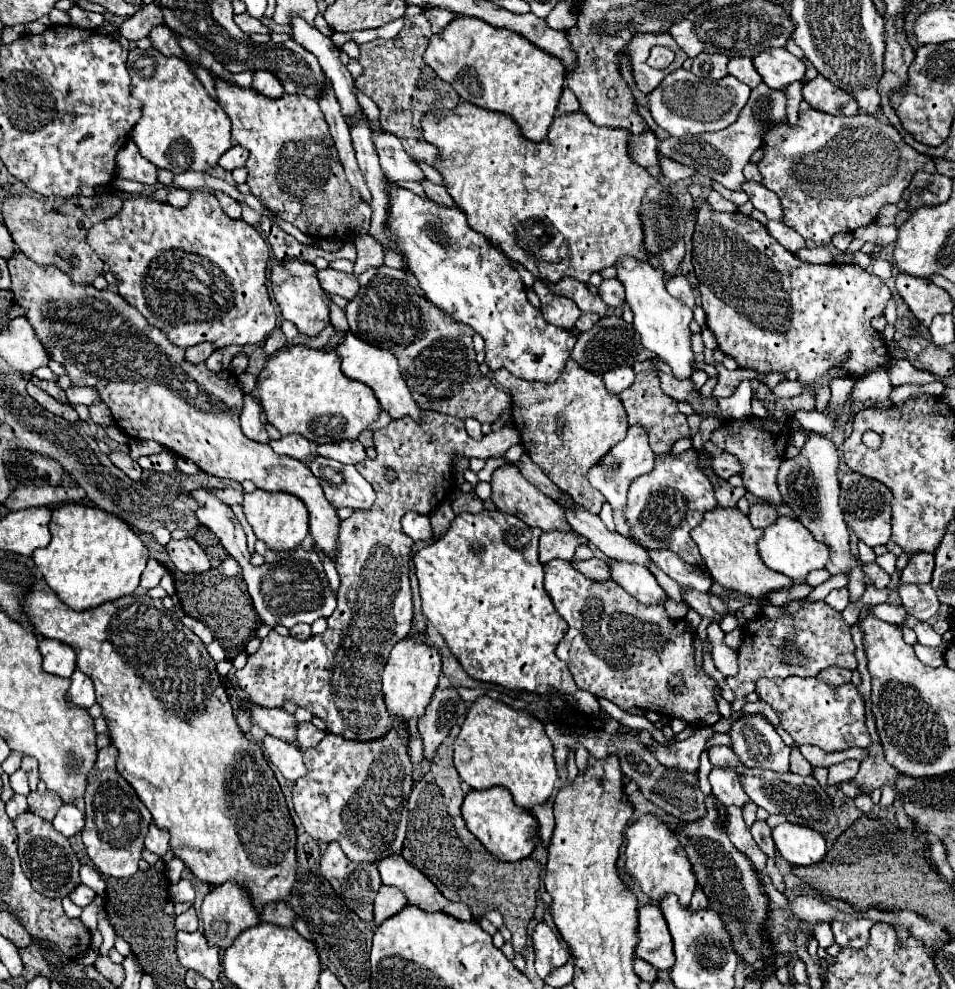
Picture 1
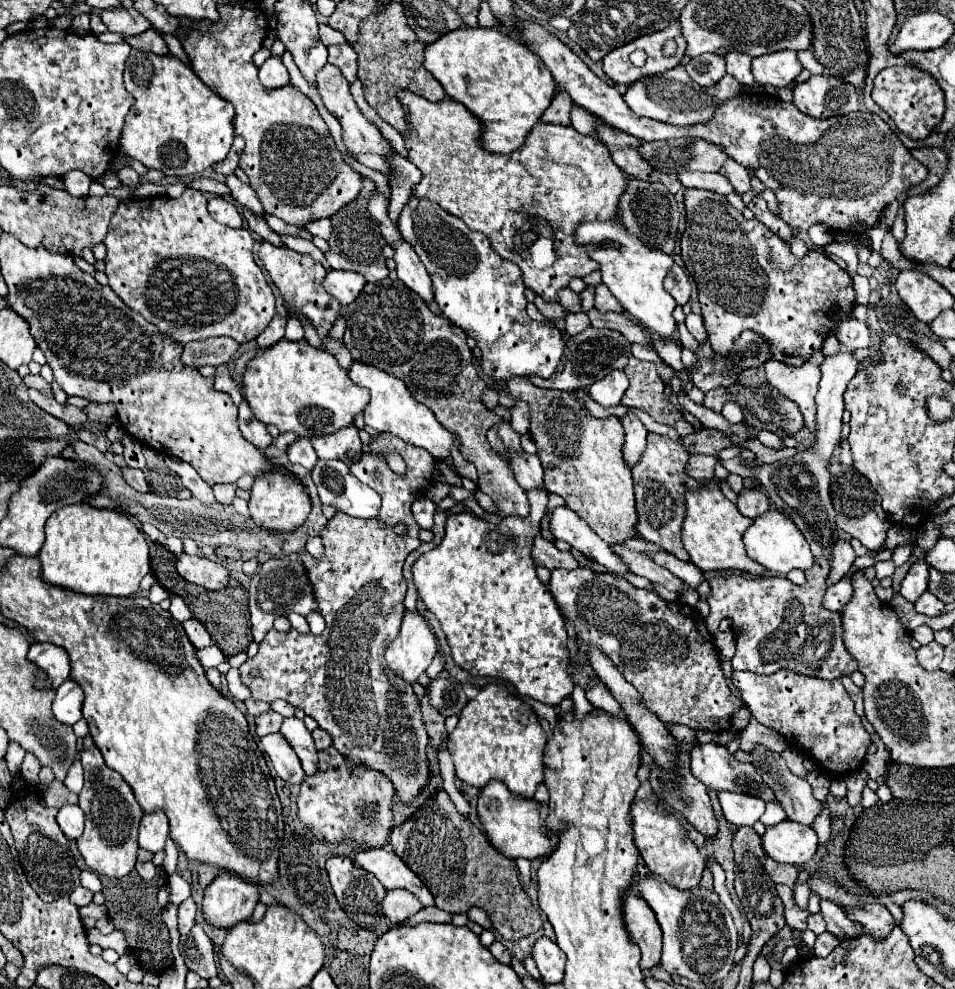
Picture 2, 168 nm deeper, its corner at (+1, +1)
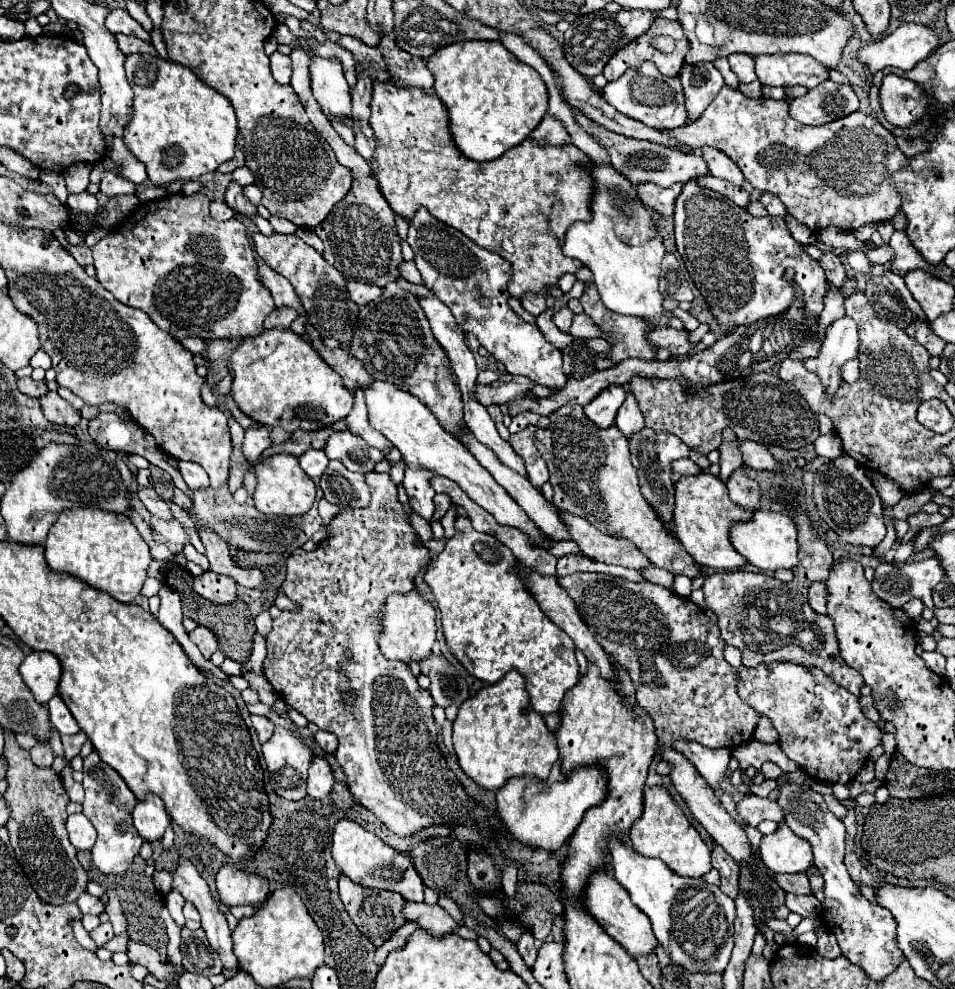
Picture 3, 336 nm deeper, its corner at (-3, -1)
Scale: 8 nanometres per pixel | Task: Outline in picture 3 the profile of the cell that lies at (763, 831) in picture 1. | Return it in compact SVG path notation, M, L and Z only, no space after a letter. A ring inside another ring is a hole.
M806 873L776 875L776 883L778 883L786 893L794 893L794 895L808 895L808 893L812 893Z

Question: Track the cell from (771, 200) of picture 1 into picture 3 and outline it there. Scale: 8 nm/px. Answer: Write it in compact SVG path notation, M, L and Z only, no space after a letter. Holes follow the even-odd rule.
M702 147L702 155L708 163L708 169L714 177L720 177L720 179L726 179L730 183L736 183L736 185L742 185L744 183L744 177L742 177L742 171L740 167L722 151L714 149L714 147Z

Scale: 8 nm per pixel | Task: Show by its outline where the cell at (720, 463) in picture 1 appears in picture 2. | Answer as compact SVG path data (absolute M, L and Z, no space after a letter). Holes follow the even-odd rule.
M690 455L690 461L688 461L688 469L686 473L690 477L694 477L696 481L704 481L704 479L714 479L714 467L716 463L720 463L718 457L714 455Z

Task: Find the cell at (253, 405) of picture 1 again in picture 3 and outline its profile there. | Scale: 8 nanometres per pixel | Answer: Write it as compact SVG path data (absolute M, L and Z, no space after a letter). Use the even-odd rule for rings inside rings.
M258 427L258 429L248 429L244 443L242 443L242 453L246 457L248 463L254 463L268 447L272 445L268 429L266 427Z

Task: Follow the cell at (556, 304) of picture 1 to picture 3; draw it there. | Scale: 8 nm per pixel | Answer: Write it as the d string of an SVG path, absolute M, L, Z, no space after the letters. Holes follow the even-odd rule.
M524 295L524 297L520 297L520 303L522 303L522 307L524 307L528 313L532 313L534 317L540 315L542 311L546 311L544 295Z

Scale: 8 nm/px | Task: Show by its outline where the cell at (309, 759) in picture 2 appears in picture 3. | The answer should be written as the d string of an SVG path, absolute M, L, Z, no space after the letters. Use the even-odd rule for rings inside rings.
M314 757L314 763L308 769L308 795L312 799L324 799L332 793L334 775L330 765L322 757Z

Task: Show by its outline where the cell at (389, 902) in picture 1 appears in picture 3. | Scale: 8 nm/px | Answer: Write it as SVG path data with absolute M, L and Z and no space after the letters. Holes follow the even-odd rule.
M408 901L404 905L404 917L408 921L414 921L420 929L428 931L434 937L450 935L458 925L440 905L428 905L428 903Z

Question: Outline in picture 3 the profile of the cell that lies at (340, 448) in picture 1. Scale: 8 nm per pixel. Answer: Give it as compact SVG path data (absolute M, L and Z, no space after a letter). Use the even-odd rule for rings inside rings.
M332 431L326 443L328 459L336 459L344 463L346 469L368 473L374 471L374 465L384 459L384 453L376 447L370 447L362 437L346 431Z

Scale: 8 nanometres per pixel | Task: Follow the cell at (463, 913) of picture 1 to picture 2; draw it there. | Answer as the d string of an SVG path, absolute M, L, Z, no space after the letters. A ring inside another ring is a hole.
M426 907L426 909L420 909L414 917L410 917L408 921L404 921L404 923L408 923L408 925L416 925L416 923L422 923L422 921L432 921L432 923L448 923L448 921L452 921L452 915L450 913L446 913L446 911L442 911L442 909L436 909L436 907Z

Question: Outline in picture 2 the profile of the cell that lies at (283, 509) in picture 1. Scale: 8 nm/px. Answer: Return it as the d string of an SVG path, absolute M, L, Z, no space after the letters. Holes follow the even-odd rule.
M268 473L268 475L260 475L256 477L254 485L252 485L252 491L250 491L250 501L248 501L248 507L250 507L250 515L254 519L256 525L260 525L262 529L268 529L268 531L292 531L292 529L298 529L308 513L310 513L310 497L304 489L304 485L290 477L290 475L280 475L280 473Z

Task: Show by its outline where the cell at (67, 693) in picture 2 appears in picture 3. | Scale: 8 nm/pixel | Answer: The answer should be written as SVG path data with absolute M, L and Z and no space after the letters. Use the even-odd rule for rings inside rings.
M54 695L48 701L48 713L50 713L50 721L52 725L60 731L60 735L74 735L80 731L76 719L72 717L70 709L66 707L66 703L62 701L60 695Z

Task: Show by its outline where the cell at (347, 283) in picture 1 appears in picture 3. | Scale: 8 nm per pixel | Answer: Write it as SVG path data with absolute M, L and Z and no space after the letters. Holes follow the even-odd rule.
M348 281L348 293L350 293L350 299L356 303L356 305L368 305L372 303L374 299L378 299L382 295L382 287L376 287L376 285L366 285L366 283L358 283L358 281Z

